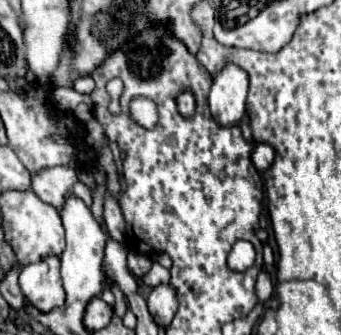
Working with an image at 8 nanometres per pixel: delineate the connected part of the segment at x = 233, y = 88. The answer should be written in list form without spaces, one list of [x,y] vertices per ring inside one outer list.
[[[228,62],[224,68],[214,76],[208,102],[212,116],[222,126],[240,124],[242,114],[246,110],[246,96],[248,96],[248,72],[240,66]]]

